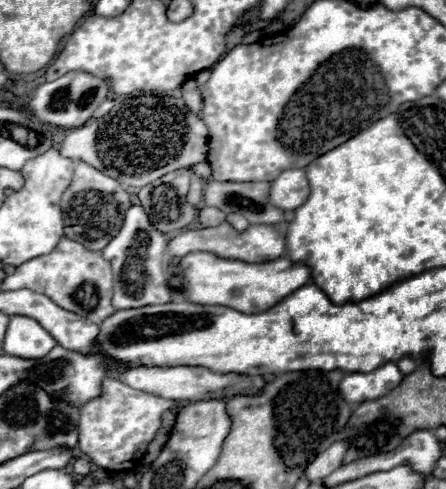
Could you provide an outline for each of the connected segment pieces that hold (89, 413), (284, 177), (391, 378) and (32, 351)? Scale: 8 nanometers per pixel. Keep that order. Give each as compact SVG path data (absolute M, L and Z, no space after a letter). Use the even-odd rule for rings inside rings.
M104 378L100 396L92 398L80 408L80 450L88 454L88 458L104 470L110 472L126 472L140 464L142 456L148 450L154 434L160 428L160 416L168 410L168 406L176 406L176 402L152 396L140 390L126 386L120 380Z
M292 168L292 170L284 170L270 188L270 200L272 204L276 204L276 208L280 210L296 210L300 204L304 204L304 200L308 198L310 186L306 180L306 172Z
M388 362L374 372L346 374L346 378L340 382L340 394L350 404L358 404L386 396L400 382L402 382L402 372L394 362Z
M10 316L4 338L4 352L10 356L20 356L24 360L36 360L46 356L56 346L56 340L32 318Z

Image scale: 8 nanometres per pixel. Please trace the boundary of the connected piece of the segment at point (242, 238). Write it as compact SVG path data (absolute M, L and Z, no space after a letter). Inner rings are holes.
M222 222L220 226L214 228L200 228L200 230L186 230L178 236L174 236L168 242L168 250L170 250L170 264L172 266L180 266L180 260L188 254L188 252L212 252L220 258L226 260L242 260L242 262L266 262L266 260L276 260L284 254L284 238L276 232L274 226L250 226L246 232L236 232L228 222Z

